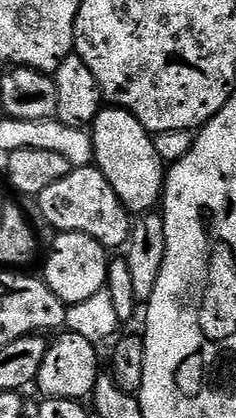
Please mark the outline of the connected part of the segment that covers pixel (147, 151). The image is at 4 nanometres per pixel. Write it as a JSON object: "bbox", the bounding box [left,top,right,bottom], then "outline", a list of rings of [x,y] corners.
{"bbox":[91,107,167,215],"outline":[[[103,107],[93,121],[91,136],[96,168],[100,169],[103,175],[107,175],[107,183],[111,183],[111,187],[115,187],[115,195],[119,195],[123,207],[133,215],[156,210],[163,201],[167,165],[166,162],[159,159],[159,151],[155,151],[154,134],[148,133],[143,127],[143,123],[139,123],[139,119],[135,119],[135,115],[131,115],[126,109]]]}

